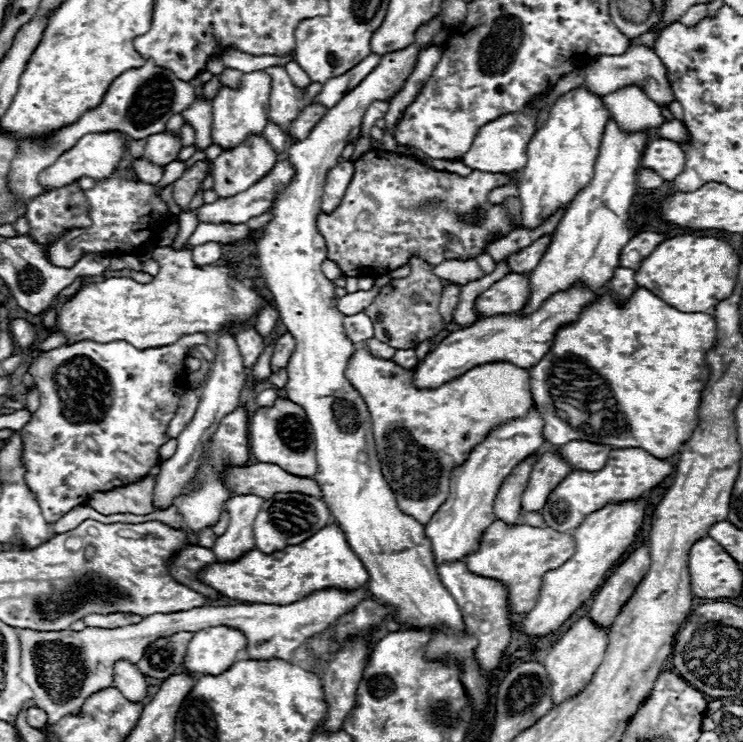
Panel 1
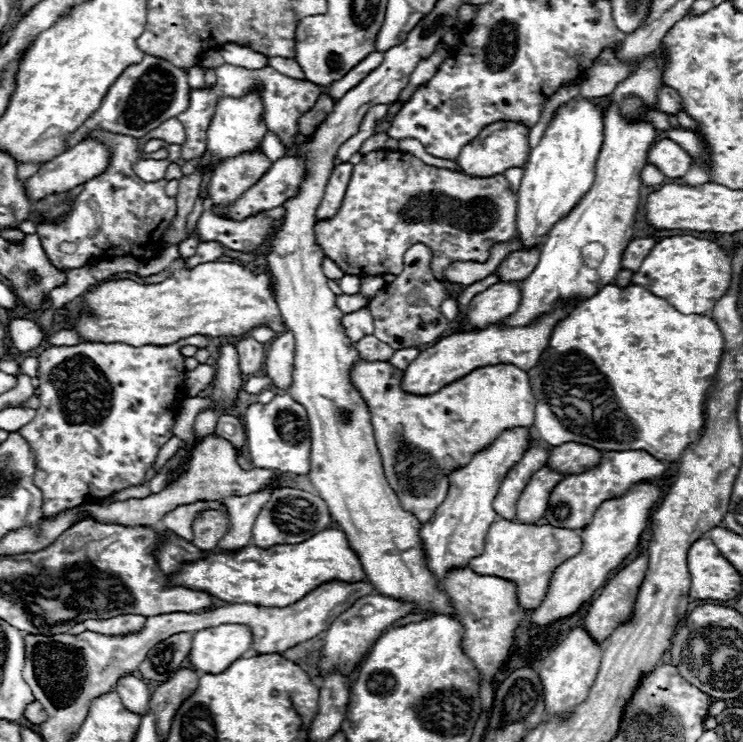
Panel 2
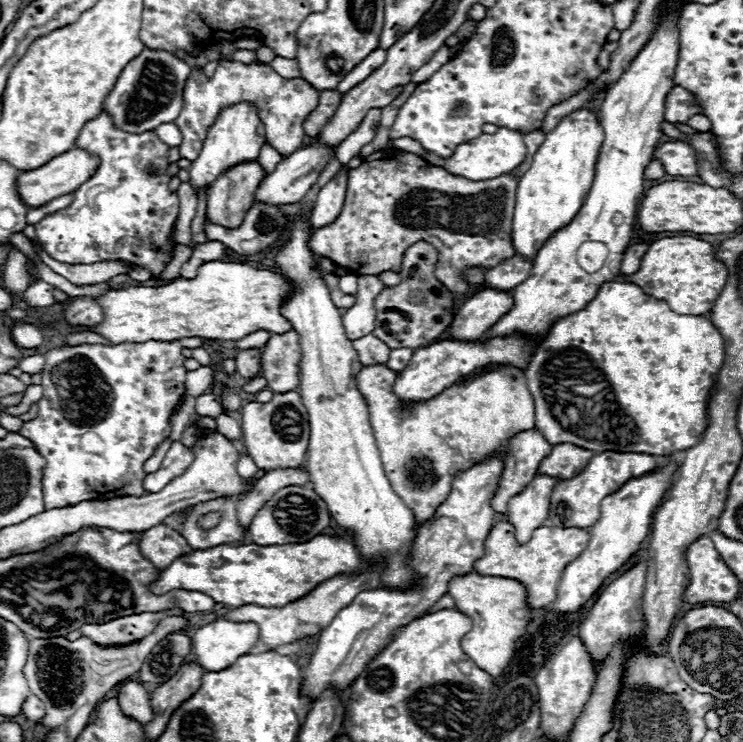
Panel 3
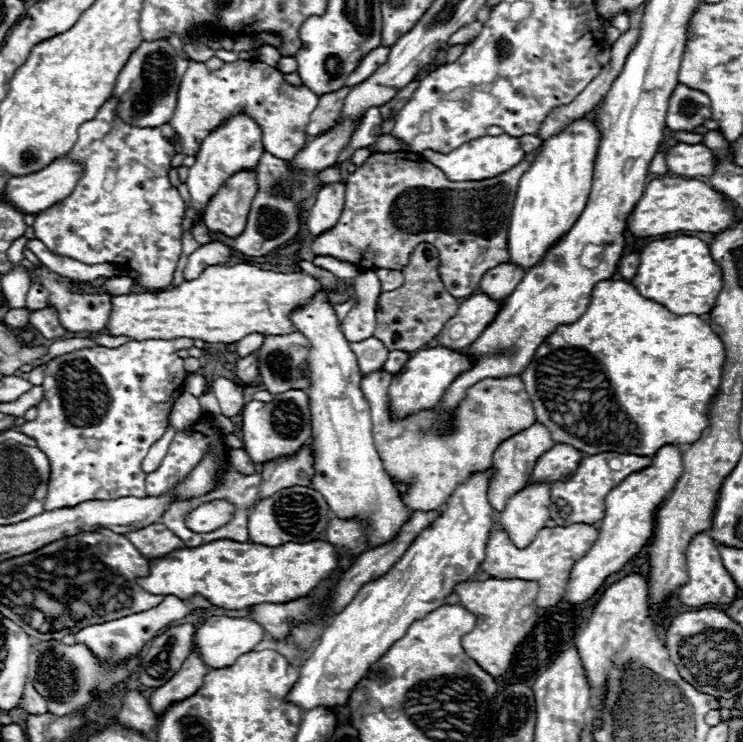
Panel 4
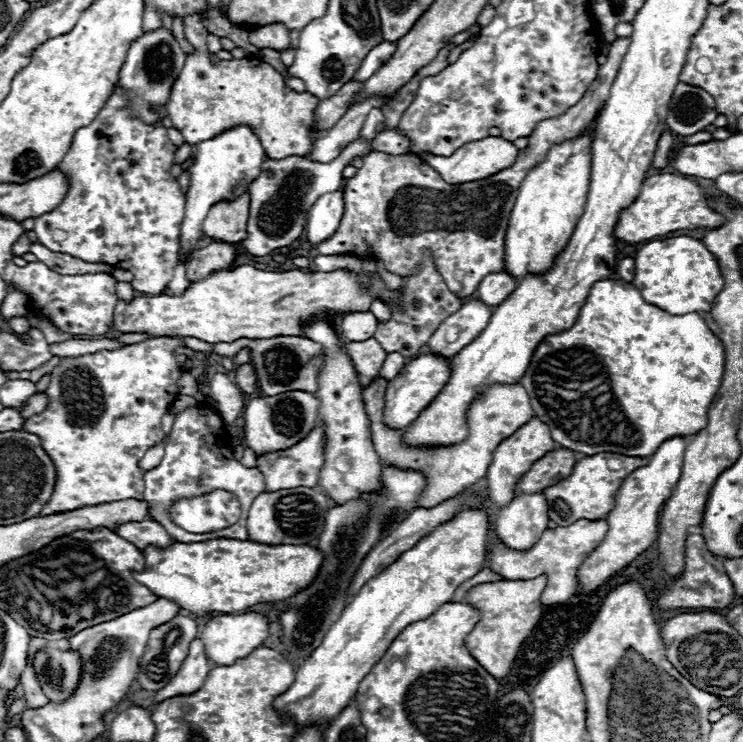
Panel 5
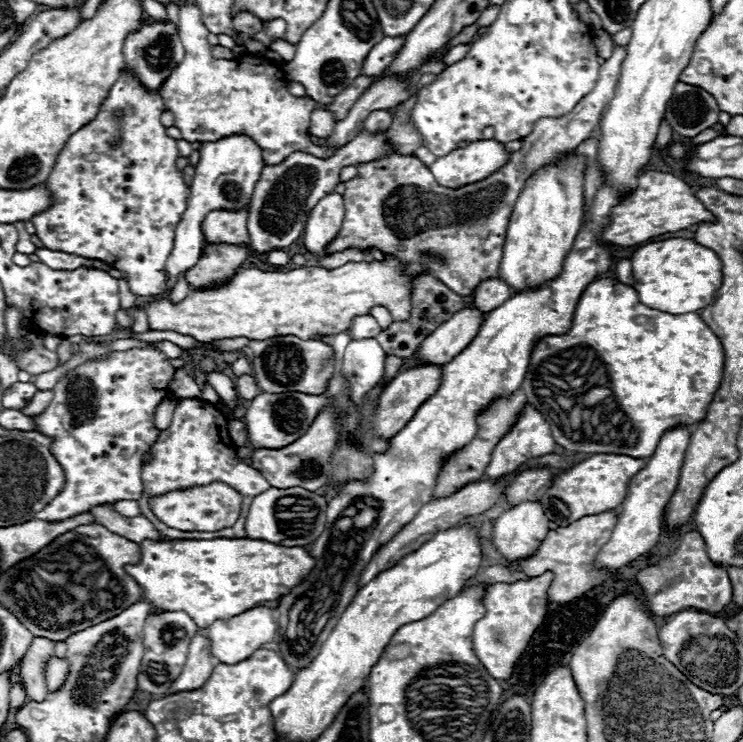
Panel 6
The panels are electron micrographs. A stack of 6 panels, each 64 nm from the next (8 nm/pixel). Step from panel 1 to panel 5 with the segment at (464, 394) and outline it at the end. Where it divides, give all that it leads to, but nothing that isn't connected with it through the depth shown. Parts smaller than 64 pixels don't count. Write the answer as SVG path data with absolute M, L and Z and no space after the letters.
M378 376L364 392L362 392L362 400L366 406L366 412L370 416L370 428L372 428L372 444L376 454L394 466L400 468L414 468L414 470L424 470L426 478L428 478L428 486L424 490L424 494L418 498L420 506L436 506L436 502L444 502L452 496L456 496L458 492L474 486L476 482L480 482L486 476L486 470L492 462L492 452L496 450L496 446L508 438L508 434L512 434L512 430L518 430L524 422L528 422L528 418L534 416L532 406L530 406L530 398L526 394L526 390L520 384L514 386L490 386L486 390L486 394L476 400L470 410L468 410L468 428L470 434L464 442L456 444L456 446L448 446L448 448L432 448L432 450L418 450L418 448L408 448L400 444L400 434L402 430L390 430L382 424L382 410L384 410L384 390L386 390L388 382Z

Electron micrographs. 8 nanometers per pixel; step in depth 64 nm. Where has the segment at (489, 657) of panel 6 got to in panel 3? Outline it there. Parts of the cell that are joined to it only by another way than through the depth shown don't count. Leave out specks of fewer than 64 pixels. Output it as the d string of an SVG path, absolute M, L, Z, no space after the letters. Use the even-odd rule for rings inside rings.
M458 576L450 582L448 594L454 596L456 608L472 618L472 630L462 638L462 650L490 676L500 676L514 656L514 644L526 632L532 620L532 608L526 602L528 590L524 584L512 578L498 576ZM486 616L486 620L484 620Z

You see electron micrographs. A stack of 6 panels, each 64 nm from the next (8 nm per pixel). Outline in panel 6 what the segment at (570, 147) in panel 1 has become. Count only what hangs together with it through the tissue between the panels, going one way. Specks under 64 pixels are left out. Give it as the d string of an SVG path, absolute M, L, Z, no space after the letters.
M568 154L558 166L540 170L520 194L508 222L502 260L498 268L498 276L512 288L512 292L534 290L536 286L548 282L548 278L556 278L564 268L564 260L570 254L582 224L582 174L584 174L584 158Z

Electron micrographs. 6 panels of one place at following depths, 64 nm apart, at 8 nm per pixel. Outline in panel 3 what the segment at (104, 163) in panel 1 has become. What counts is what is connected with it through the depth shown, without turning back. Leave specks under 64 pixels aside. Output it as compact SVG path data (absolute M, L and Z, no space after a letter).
M72 148L70 152L64 152L56 158L52 158L48 164L30 170L30 172L22 172L16 178L16 190L20 200L28 206L28 208L40 208L46 206L48 202L52 202L58 196L70 194L72 190L76 190L76 186L80 186L80 182L84 182L84 178L88 178L88 174L92 174L92 170L96 170L96 158L86 154L84 150Z

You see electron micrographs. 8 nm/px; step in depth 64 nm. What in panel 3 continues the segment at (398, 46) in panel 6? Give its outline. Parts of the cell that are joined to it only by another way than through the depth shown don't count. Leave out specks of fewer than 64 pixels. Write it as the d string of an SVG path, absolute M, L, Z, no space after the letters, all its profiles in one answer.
M372 50L372 54L368 54L368 58L364 58L364 62L360 62L360 66L356 66L356 70L352 70L352 74L348 74L348 78L344 78L344 82L340 82L340 86L336 88L338 92L348 92L352 86L356 86L356 82L362 82L364 78L368 78L368 74L372 74L372 70L380 68L386 60L386 50Z

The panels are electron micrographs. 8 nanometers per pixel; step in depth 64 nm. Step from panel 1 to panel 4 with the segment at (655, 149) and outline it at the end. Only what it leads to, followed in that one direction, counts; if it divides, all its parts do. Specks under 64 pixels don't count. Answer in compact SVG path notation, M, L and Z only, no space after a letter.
M676 144L666 152L668 170L684 178L710 178L716 170L716 160L704 144Z

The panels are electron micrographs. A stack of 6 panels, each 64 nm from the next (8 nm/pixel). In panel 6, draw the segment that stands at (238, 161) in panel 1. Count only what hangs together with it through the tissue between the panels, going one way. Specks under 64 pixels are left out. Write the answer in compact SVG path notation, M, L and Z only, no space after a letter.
M216 210L208 214L204 220L204 238L206 242L232 242L232 244L248 244L250 234L246 228L248 212L226 212Z

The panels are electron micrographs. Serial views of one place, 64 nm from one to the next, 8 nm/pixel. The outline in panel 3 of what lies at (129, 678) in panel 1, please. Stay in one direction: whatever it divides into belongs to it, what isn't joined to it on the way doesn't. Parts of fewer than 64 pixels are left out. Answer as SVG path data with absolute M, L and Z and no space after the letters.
M126 682L120 688L118 704L120 704L122 712L128 718L134 718L138 724L148 724L154 720L154 714L150 708L150 696L148 696L146 688L138 682Z

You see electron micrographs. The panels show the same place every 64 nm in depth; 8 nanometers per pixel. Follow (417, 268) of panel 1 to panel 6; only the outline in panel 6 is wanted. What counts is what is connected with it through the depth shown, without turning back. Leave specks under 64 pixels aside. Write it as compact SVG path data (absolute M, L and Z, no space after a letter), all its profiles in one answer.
M422 276L422 278L418 278L414 282L412 314L410 314L410 318L406 322L392 322L376 338L378 338L378 342L380 342L380 346L384 348L386 354L396 354L400 358L410 358L410 356L416 354L420 342L424 342L424 338L428 338L428 334L432 334L440 324L444 324L446 320L450 320L456 312L460 312L464 308L466 308L466 302L464 302L462 296L452 292L438 278Z

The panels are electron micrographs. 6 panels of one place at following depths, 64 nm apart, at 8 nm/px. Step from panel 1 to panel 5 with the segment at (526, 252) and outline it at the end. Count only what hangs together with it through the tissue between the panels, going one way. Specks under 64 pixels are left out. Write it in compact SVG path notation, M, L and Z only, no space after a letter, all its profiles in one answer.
M502 270L502 272L488 274L482 280L478 290L476 290L476 296L486 306L498 306L500 302L504 302L504 298L508 298L508 294L512 294L514 288L516 288L516 280Z

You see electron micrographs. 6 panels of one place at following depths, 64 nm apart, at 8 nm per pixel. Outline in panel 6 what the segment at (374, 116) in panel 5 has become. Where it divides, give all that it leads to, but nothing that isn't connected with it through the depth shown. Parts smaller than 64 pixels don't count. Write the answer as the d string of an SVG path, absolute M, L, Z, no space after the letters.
M372 110L364 122L364 128L370 130L370 132L376 132L376 130L386 130L392 122L392 116L388 110Z

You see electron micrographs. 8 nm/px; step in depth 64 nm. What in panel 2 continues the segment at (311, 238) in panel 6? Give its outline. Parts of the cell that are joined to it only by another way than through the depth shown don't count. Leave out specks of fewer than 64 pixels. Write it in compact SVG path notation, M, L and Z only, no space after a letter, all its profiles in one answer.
M344 162L332 170L324 190L324 198L316 210L316 220L330 220L340 210L346 194L346 186L350 182L350 174L352 174L350 162Z

